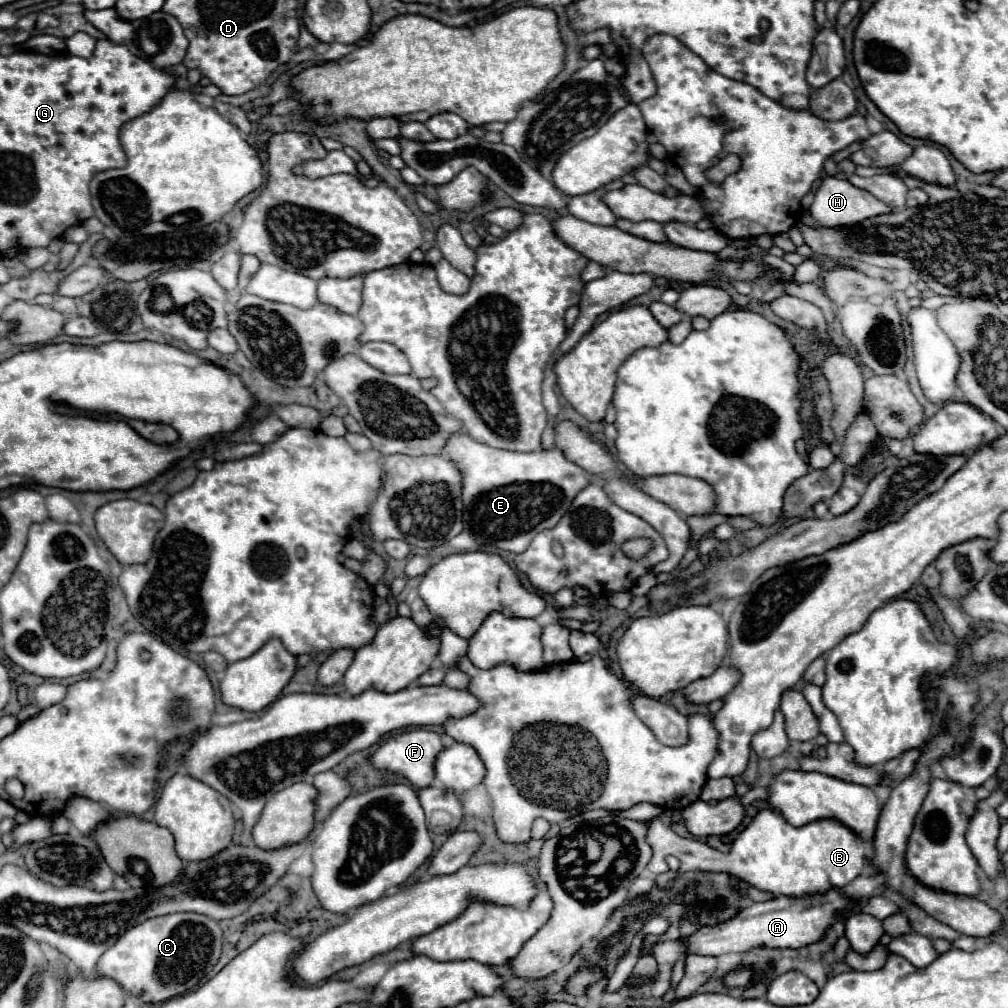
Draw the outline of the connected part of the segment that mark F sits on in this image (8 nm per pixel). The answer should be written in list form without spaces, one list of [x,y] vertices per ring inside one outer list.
[[[417,728],[417,730],[407,730],[407,732],[393,734],[371,756],[371,762],[377,768],[383,768],[383,770],[389,770],[389,772],[395,772],[395,774],[403,774],[417,788],[425,788],[425,786],[431,786],[431,782],[435,780],[435,760],[443,750],[445,750],[445,744],[443,744],[441,734]]]

